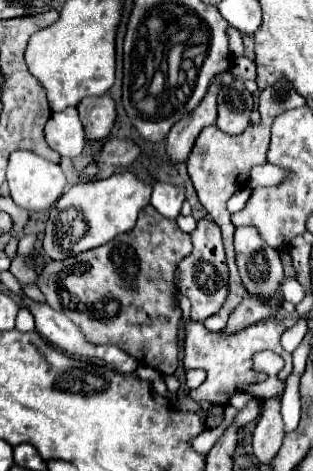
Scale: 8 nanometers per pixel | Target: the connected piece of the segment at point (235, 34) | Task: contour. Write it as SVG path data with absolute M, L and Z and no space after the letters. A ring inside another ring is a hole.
M227 27L227 35L229 35L229 51L233 55L241 55L243 53L243 41L241 41L241 33L233 27Z

